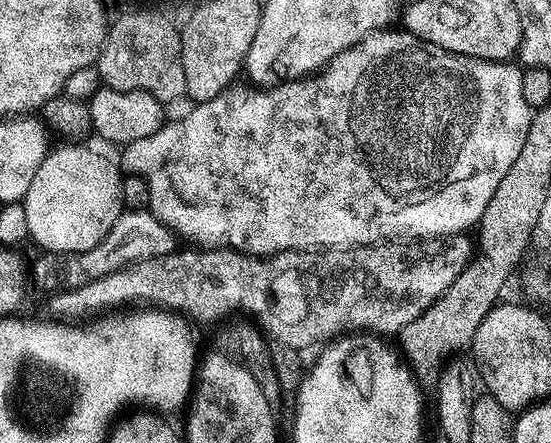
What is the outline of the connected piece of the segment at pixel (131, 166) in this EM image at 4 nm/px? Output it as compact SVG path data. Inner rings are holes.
M382 30L382 31L379 31L379 32L374 32L374 33L373 33L373 35L372 35L372 36L364 36L364 38L363 38L363 39L362 39L362 40L360 40L360 41L359 41L359 43L358 43L358 44L356 44L356 45L355 45L355 46L351 46L351 47L350 47L350 48L348 48L348 49L347 49L347 50L345 50L345 51L344 51L344 52L343 52L343 54L341 54L341 55L339 55L339 56L337 56L337 57L336 57L336 58L335 58L335 59L333 59L333 61L332 61L332 63L330 63L330 64L329 64L329 65L328 65L328 66L327 66L327 69L326 69L326 70L325 70L325 71L324 71L324 72L323 72L323 73L322 73L322 74L319 74L319 75L316 75L316 76L313 76L313 77L310 77L310 78L302 78L302 79L300 79L300 80L291 80L291 81L288 81L288 82L283 82L283 83L280 83L280 84L279 84L279 85L278 85L278 86L275 86L275 87L272 87L272 88L271 88L271 89L270 89L270 90L253 90L253 91L257 91L257 92L233 92L233 91L234 91L234 90L226 90L226 91L224 91L224 92L222 92L222 93L221 93L221 95L219 95L219 96L216 96L216 97L215 97L215 98L211 98L211 99L210 99L210 100L208 100L208 101L207 101L207 102L203 102L203 103L202 103L202 104L198 104L198 103L194 103L194 104L193 104L193 105L192 105L192 107L193 107L193 109L191 109L191 110L190 110L190 112L189 112L189 113L187 113L187 114L186 114L186 116L185 116L185 117L183 117L183 118L182 118L182 120L173 120L173 119L170 119L170 120L169 120L169 121L168 121L168 122L167 122L167 123L166 123L166 124L165 124L165 125L164 125L164 126L163 126L163 127L162 127L162 128L160 128L160 130L159 130L159 131L158 131L158 132L156 132L156 133L155 133L155 134L151 134L151 138L139 138L139 142L131 142L131 143L130 143L130 144L126 144L126 145L124 145L124 148L123 148L123 151L122 151L122 152L125 152L125 153L123 153L123 154L122 154L122 156L121 156L121 158L120 158L120 157L119 157L119 160L120 160L120 163L121 163L121 164L122 164L122 165L123 165L123 168L124 168L124 171L125 171L125 172L126 172L126 173L129 173L129 174L132 174L132 175L134 175L134 176L142 176L142 177L144 177L144 179L145 179L145 181L146 181L146 182L147 182L147 183L148 183L148 186L149 186L149 202L148 202L148 205L147 205L147 208L148 208L148 211L150 211L150 212L152 212L152 213L153 213L153 215L155 215L155 216L158 216L158 218L160 218L160 220L162 220L162 221L163 221L163 222L164 222L164 223L165 223L165 224L166 224L166 225L168 225L168 227L169 227L169 228L171 228L171 229L173 229L173 231L174 231L174 232L176 232L176 233L177 233L177 234L178 234L178 235L179 235L179 236L180 236L180 237L183 237L183 238L184 238L184 239L185 239L185 236L186 236L186 238L187 238L187 239L189 239L189 240L198 240L198 242L199 242L199 243L201 243L201 244L198 244L198 245L201 245L201 246L220 246L220 247L223 247L223 248L233 248L233 249L234 249L234 250L235 250L235 251L237 251L237 252L245 252L245 253L246 253L246 254L247 254L247 255L249 255L249 256L264 256L264 257L267 257L267 256L273 256L273 255L274 255L274 254L275 254L275 253L276 253L276 252L308 252L308 251L310 251L310 250L324 250L324 249L327 249L327 248L360 248L360 247L361 247L361 245L363 245L363 244L364 244L364 242L366 242L366 241L367 241L367 240L375 240L375 239L381 239L381 236L398 236L398 235L403 235L403 236L407 236L407 237L408 237L408 238L410 238L410 239L411 239L411 240L413 240L413 241L421 241L421 240L425 240L425 239L427 239L427 238L431 238L431 237L432 237L432 236L435 236L435 237L438 237L438 238L452 238L452 237L455 237L455 236L459 236L459 235L462 235L462 234L465 234L465 233L468 233L468 232L469 232L469 231L470 231L470 230L469 230L469 229L468 229L468 228L471 228L471 230L473 230L473 229L476 229L476 228L477 228L477 227L478 227L478 224L479 224L479 222L480 222L480 220L481 220L481 216L482 216L482 214L484 214L484 211L485 211L485 209L486 209L486 208L487 208L487 204L488 204L488 203L489 203L489 201L491 201L491 196L492 196L492 195L494 195L494 194L495 194L495 190L497 190L497 189L498 189L498 187L499 187L499 182L502 182L502 181L503 181L503 178L505 178L505 177L506 177L506 175L507 175L507 172L508 172L508 170L509 170L509 169L511 169L511 168L512 168L512 166L514 166L514 165L515 165L515 160L516 160L516 158L518 158L518 157L519 157L519 154L520 154L520 153L522 153L522 152L523 152L523 146L524 146L524 143L525 143L525 142L527 142L527 138L528 138L528 132L529 132L529 131L530 131L530 130L531 130L531 124L532 124L532 122L533 122L533 118L534 118L534 115L535 115L535 112L534 112L534 109L532 109L532 108L530 108L530 106L529 106L529 103L528 103L528 102L527 102L527 98L523 98L523 72L522 72L522 69L521 69L521 68L520 68L520 67L519 67L519 68L518 68L518 69L517 69L517 68L516 68L516 66L515 66L515 65L516 65L516 63L513 63L513 62L498 62L498 61L496 61L496 60L480 60L480 59L479 59L479 58L471 58L471 57L470 57L470 56L464 56L464 55L463 55L463 54L455 54L455 53L454 53L454 52L452 52L452 51L451 51L451 50L443 50L443 46L435 46L435 45L434 45L434 44L432 44L432 43L431 43L431 42L427 42L427 41L426 41L426 40L420 40L420 39L419 39L419 38L418 38L418 37L417 37L417 36L414 36L414 35L413 35L413 33L412 33L412 32L410 32L410 31L408 31L408 30L400 30L400 31L401 31L401 32L393 32L393 31L394 31L394 30Z

